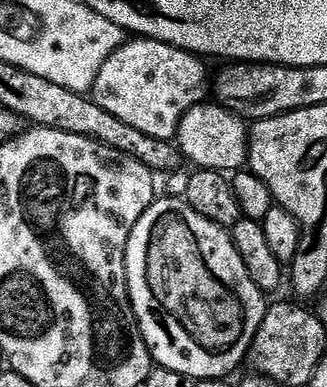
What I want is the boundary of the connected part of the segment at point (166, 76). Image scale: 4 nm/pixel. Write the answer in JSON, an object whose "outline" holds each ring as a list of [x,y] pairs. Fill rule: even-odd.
{"outline":[[[147,38],[129,39],[98,70],[90,98],[118,122],[150,134],[150,138],[175,141],[182,118],[191,108],[205,103],[210,96],[208,68],[199,55],[166,42]]]}

